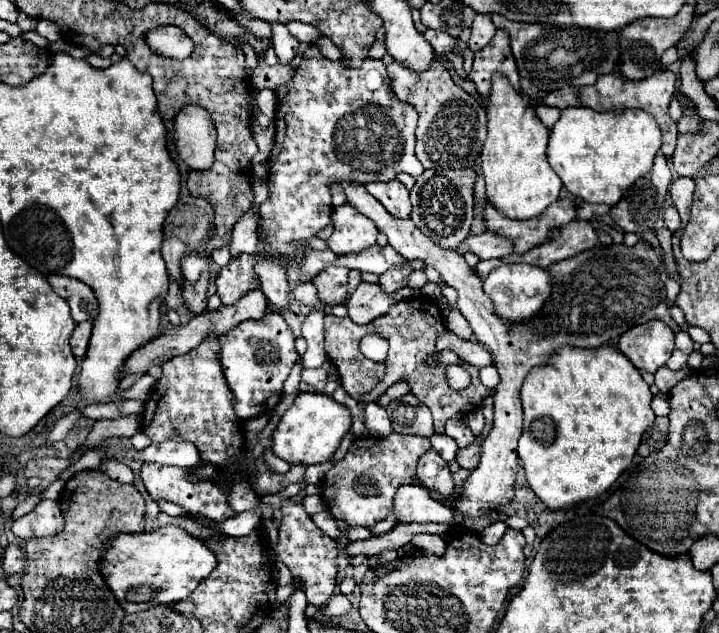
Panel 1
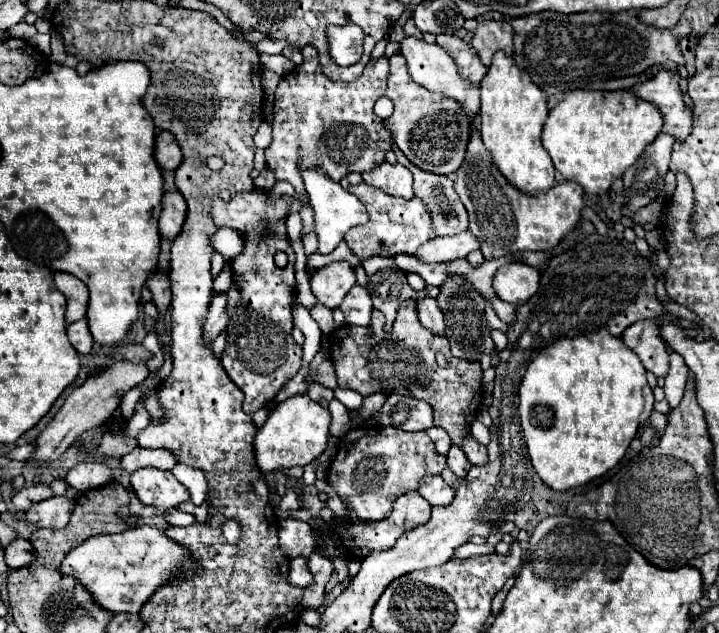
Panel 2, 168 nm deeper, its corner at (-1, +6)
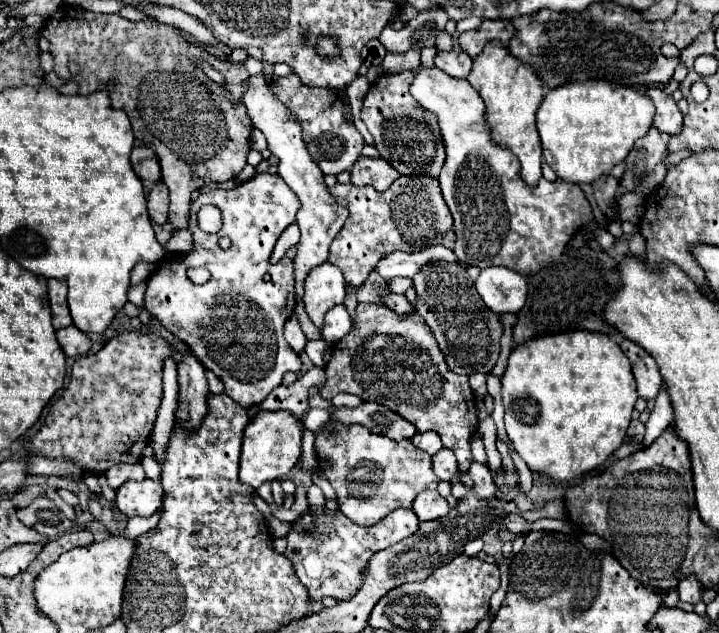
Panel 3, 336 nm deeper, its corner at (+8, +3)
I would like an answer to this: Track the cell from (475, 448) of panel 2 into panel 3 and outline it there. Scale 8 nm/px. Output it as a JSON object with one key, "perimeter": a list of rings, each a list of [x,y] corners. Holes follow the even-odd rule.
{"perimeter":[[[473,461],[467,473],[469,473],[469,477],[473,479],[473,483],[475,483],[475,491],[477,491],[477,495],[479,495],[481,499],[489,499],[489,497],[495,495],[493,475],[491,475],[491,471],[489,471],[487,465]]]}

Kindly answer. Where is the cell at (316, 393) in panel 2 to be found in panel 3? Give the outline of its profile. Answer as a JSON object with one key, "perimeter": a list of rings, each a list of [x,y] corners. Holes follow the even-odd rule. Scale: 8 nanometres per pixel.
{"perimeter":[[[361,403],[355,409],[349,407],[331,407],[329,409],[331,417],[339,423],[345,425],[363,425],[373,433],[387,435],[389,439],[401,441],[401,439],[411,439],[417,429],[415,425],[407,423],[399,413],[379,405],[379,403]]]}

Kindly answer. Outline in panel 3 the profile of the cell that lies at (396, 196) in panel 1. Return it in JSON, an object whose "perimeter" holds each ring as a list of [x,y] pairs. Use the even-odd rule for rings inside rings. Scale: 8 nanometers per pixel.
{"perimeter":[[[361,157],[353,171],[351,171],[351,183],[353,185],[371,185],[377,191],[385,191],[391,187],[391,183],[399,177],[399,173],[381,157],[371,159],[371,157]]]}

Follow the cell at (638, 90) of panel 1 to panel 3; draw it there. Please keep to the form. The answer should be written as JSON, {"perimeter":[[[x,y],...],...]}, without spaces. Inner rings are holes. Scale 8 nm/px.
{"perimeter":[[[649,87],[647,89],[647,95],[651,97],[651,101],[655,103],[655,119],[653,119],[653,125],[661,131],[661,133],[667,133],[667,135],[679,135],[681,127],[683,127],[683,115],[681,111],[677,109],[677,103],[673,101],[673,97],[665,95],[661,89],[657,87]]]}

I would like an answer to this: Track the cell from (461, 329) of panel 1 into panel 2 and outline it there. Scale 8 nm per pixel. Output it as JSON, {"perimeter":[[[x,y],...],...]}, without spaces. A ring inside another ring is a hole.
{"perimeter":[[[448,274],[446,282],[440,286],[438,308],[444,314],[444,322],[446,322],[444,336],[450,342],[452,356],[468,360],[468,362],[478,362],[482,354],[490,356],[494,352],[494,342],[490,338],[492,328],[488,326],[488,322],[484,318],[486,300],[462,274]]]}

